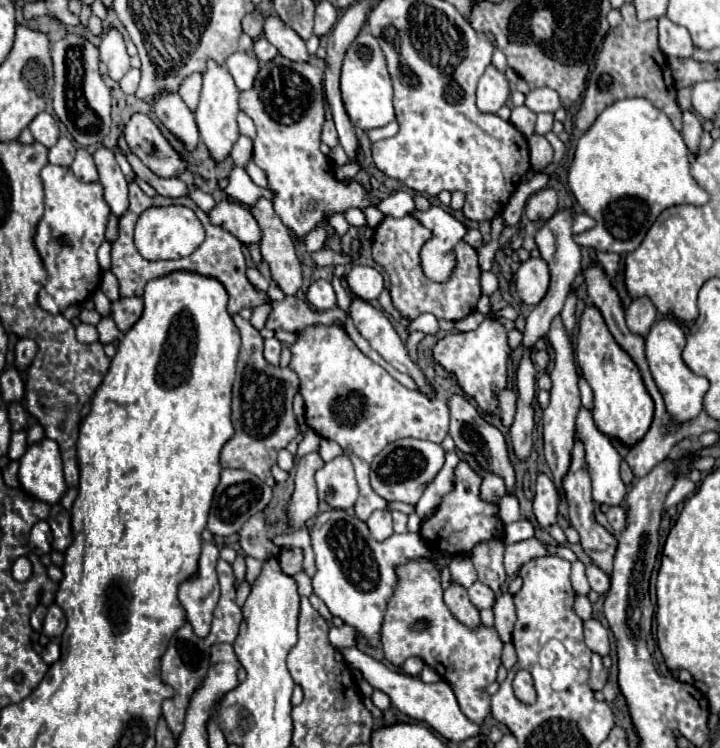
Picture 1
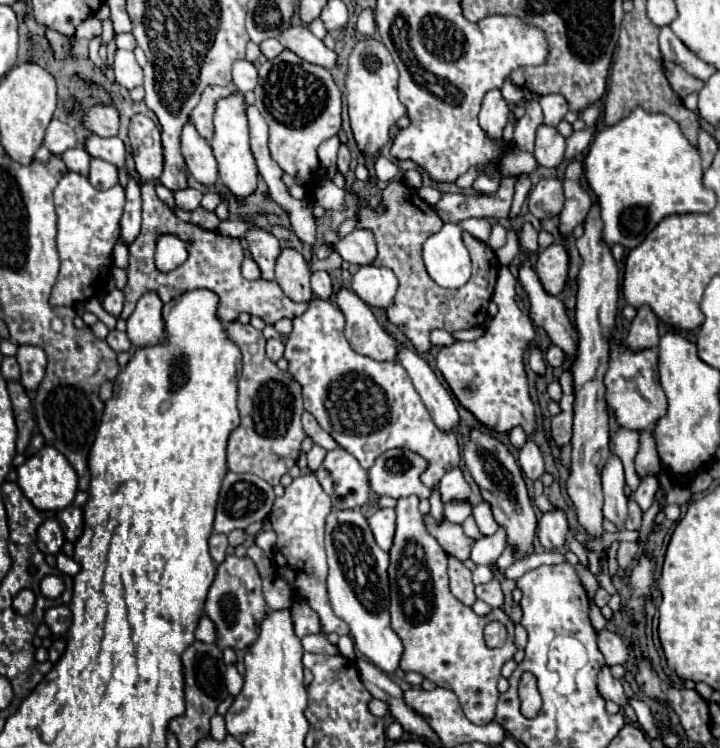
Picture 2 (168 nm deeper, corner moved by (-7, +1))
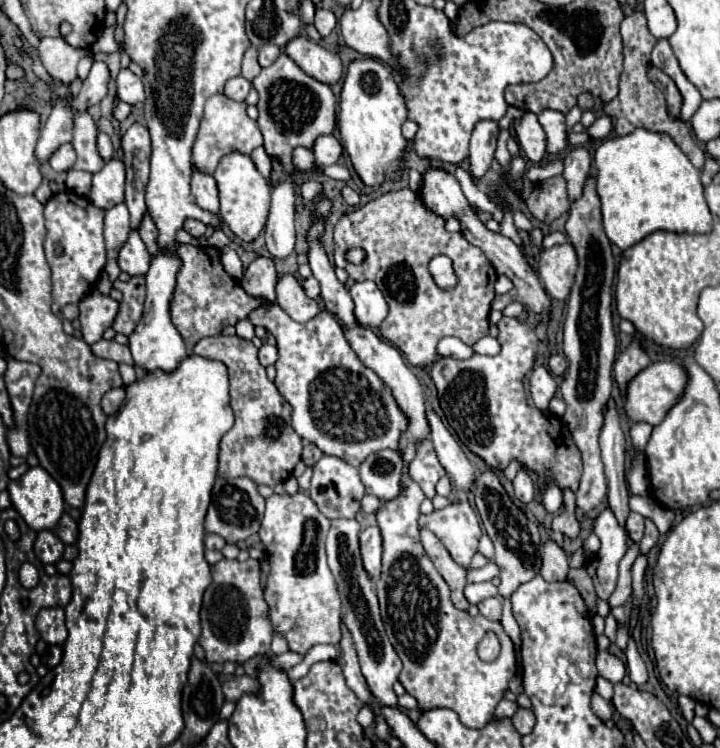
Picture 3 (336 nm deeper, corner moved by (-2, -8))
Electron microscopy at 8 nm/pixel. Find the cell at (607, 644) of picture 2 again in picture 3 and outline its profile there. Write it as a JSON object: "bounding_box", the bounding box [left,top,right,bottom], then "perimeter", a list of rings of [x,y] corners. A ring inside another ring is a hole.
{"bounding_box":[596,651,626,683],"perimeter":[[[598,651],[596,667],[598,667],[598,675],[610,683],[620,683],[626,675],[626,665],[610,651]]]}

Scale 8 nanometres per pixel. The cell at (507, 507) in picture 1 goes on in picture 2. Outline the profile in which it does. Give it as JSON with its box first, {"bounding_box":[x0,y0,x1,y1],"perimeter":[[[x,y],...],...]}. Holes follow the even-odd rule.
{"bounding_box":[471,526,507,566],"perimeter":[[[499,526],[499,530],[497,530],[493,536],[487,536],[487,538],[477,540],[477,542],[471,546],[471,560],[473,560],[475,564],[491,566],[491,562],[495,562],[495,560],[499,558],[499,554],[503,552],[505,538],[507,538],[507,532],[505,532],[503,526]]]}

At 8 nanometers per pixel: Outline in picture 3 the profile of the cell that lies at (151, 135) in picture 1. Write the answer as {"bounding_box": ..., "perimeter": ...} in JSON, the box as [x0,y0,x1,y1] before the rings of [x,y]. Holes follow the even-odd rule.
{"bounding_box":[122,123,150,231],"perimeter":[[[134,123],[122,135],[124,165],[126,165],[126,207],[132,217],[132,229],[138,231],[146,213],[144,189],[150,171],[150,133],[144,125]]]}

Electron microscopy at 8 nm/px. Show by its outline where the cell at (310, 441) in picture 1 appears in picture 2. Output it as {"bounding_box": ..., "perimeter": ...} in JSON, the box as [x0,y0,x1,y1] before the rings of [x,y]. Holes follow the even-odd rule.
{"bounding_box":[307,444,327,470],"perimeter":[[[315,444],[315,446],[313,446],[313,448],[309,450],[309,452],[307,452],[307,462],[309,462],[309,470],[317,470],[317,468],[321,466],[321,462],[323,462],[325,454],[327,454],[327,450]]]}

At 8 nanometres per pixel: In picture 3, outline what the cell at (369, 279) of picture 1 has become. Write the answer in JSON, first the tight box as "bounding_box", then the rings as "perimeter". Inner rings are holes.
{"bounding_box":[350,281,388,329],"perimeter":[[[374,281],[354,283],[350,287],[350,297],[354,301],[354,317],[362,327],[372,329],[386,319],[388,305]]]}

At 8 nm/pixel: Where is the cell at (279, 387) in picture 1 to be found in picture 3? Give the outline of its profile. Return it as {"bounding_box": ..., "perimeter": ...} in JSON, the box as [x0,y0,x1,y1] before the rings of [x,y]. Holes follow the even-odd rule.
{"bounding_box":[194,337,302,487],"perimeter":[[[204,337],[194,349],[194,355],[222,361],[228,369],[230,407],[236,415],[234,427],[220,441],[218,477],[250,477],[258,485],[274,487],[284,483],[302,457],[302,439],[292,429],[290,405],[278,395],[276,385],[266,377],[266,369],[258,363],[258,349],[252,341],[232,337]]]}

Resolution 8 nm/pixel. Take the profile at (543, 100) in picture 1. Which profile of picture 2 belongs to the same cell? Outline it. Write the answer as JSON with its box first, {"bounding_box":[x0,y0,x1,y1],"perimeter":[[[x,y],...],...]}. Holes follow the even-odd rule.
{"bounding_box":[539,94,567,126],"perimeter":[[[547,94],[547,96],[541,96],[539,98],[539,104],[543,108],[543,114],[545,114],[545,124],[547,126],[557,126],[563,116],[567,114],[567,100],[561,96],[561,94]]]}

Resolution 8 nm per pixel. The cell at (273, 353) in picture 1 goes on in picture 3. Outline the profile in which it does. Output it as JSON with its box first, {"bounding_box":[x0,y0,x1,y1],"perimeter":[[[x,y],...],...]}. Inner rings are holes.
{"bounding_box":[258,341,278,367],"perimeter":[[[264,341],[264,345],[262,345],[258,351],[260,351],[260,353],[258,353],[258,359],[260,359],[260,363],[262,363],[264,367],[268,367],[268,365],[274,365],[274,363],[276,363],[276,359],[278,359],[276,345],[272,345],[272,343]]]}

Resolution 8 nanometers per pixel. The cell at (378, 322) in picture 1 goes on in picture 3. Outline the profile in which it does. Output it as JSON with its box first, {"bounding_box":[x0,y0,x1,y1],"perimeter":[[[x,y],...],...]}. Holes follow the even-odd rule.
{"bounding_box":[428,411,476,491],"perimeter":[[[428,411],[428,423],[430,423],[430,439],[434,443],[434,451],[442,467],[446,469],[448,477],[452,479],[454,487],[460,491],[470,491],[476,479],[476,469],[470,465],[458,441],[452,437],[448,427],[438,419],[434,411]]]}

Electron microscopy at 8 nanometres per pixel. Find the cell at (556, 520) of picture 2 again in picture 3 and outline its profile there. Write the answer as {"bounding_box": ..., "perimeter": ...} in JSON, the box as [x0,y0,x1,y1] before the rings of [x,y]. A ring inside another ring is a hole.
{"bounding_box":[540,541,568,581],"perimeter":[[[548,541],[544,545],[544,555],[542,555],[542,569],[540,575],[548,581],[566,581],[568,579],[568,557],[562,551],[562,547],[554,541]]]}

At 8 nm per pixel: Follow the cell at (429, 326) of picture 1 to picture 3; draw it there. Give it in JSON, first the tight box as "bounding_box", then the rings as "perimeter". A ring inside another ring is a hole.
{"bounding_box":[474,337,500,355],"perimeter":[[[482,337],[476,345],[474,345],[474,351],[480,353],[480,355],[498,355],[500,353],[500,343],[494,339],[494,337]]]}

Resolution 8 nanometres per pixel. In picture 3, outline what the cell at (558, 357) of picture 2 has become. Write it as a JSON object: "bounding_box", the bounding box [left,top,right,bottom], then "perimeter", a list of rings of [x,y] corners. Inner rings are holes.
{"bounding_box":[550,355,568,375],"perimeter":[[[552,355],[550,357],[550,373],[552,375],[564,375],[566,367],[568,367],[566,357],[562,357],[562,355]]]}

